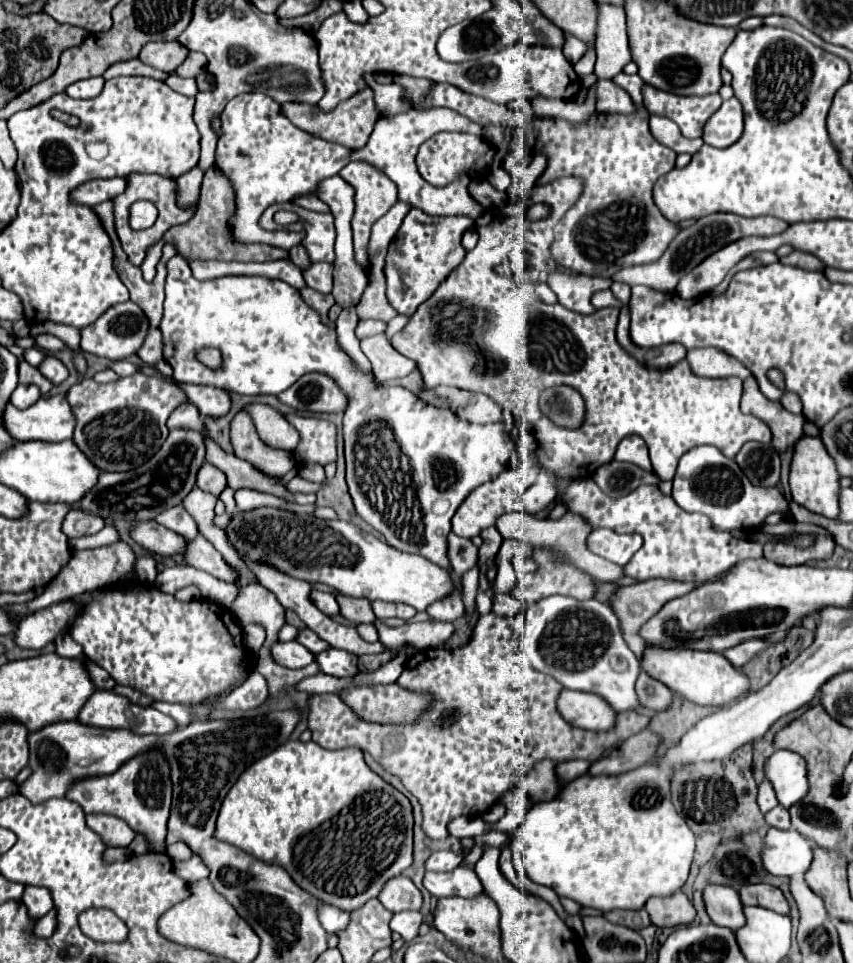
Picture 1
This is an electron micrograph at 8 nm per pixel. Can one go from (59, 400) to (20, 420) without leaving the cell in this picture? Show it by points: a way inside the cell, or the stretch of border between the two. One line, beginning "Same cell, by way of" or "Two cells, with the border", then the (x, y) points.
Same cell, by way of (42, 412)

